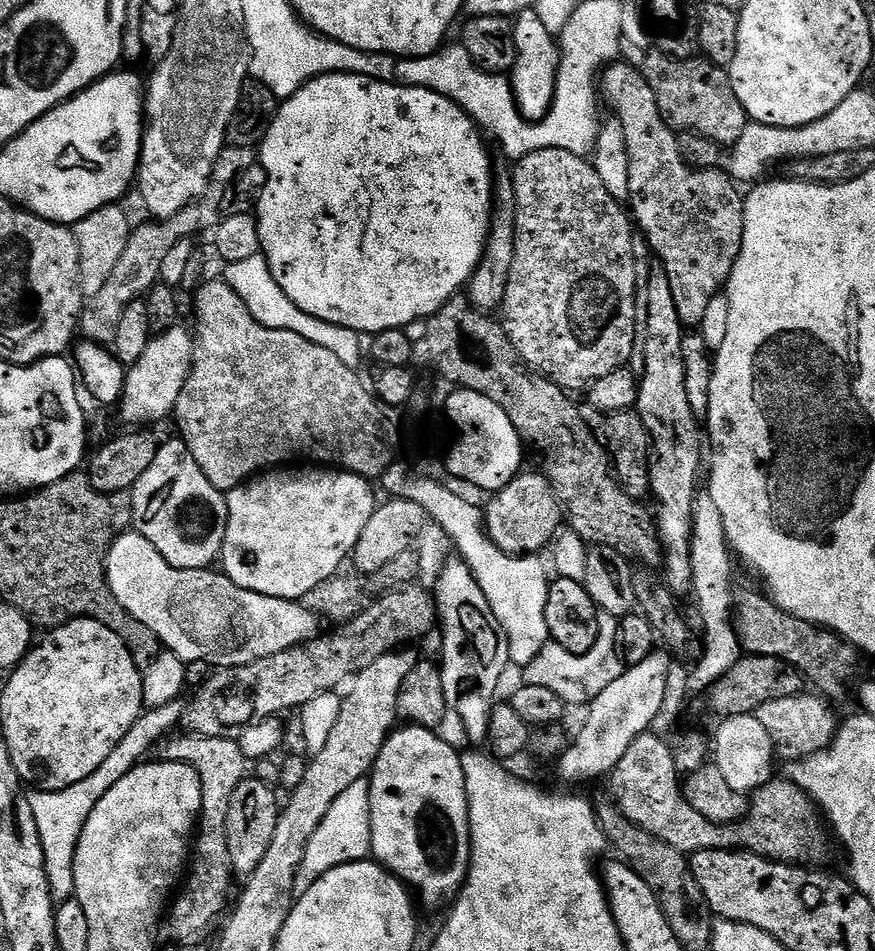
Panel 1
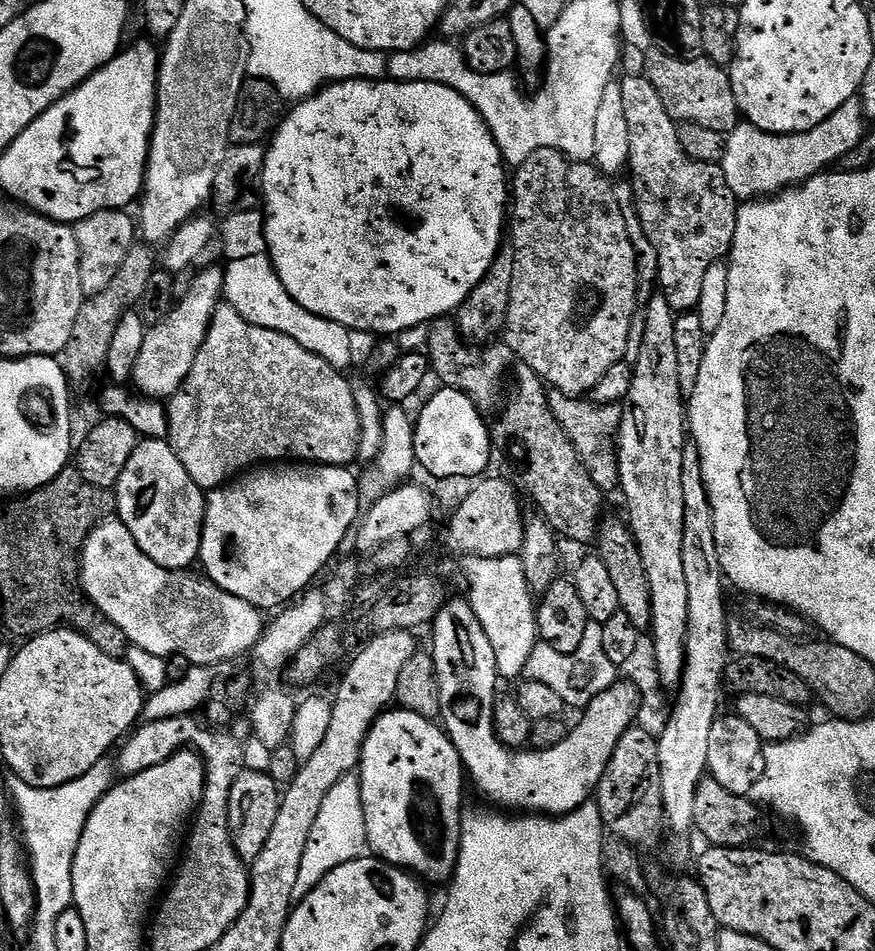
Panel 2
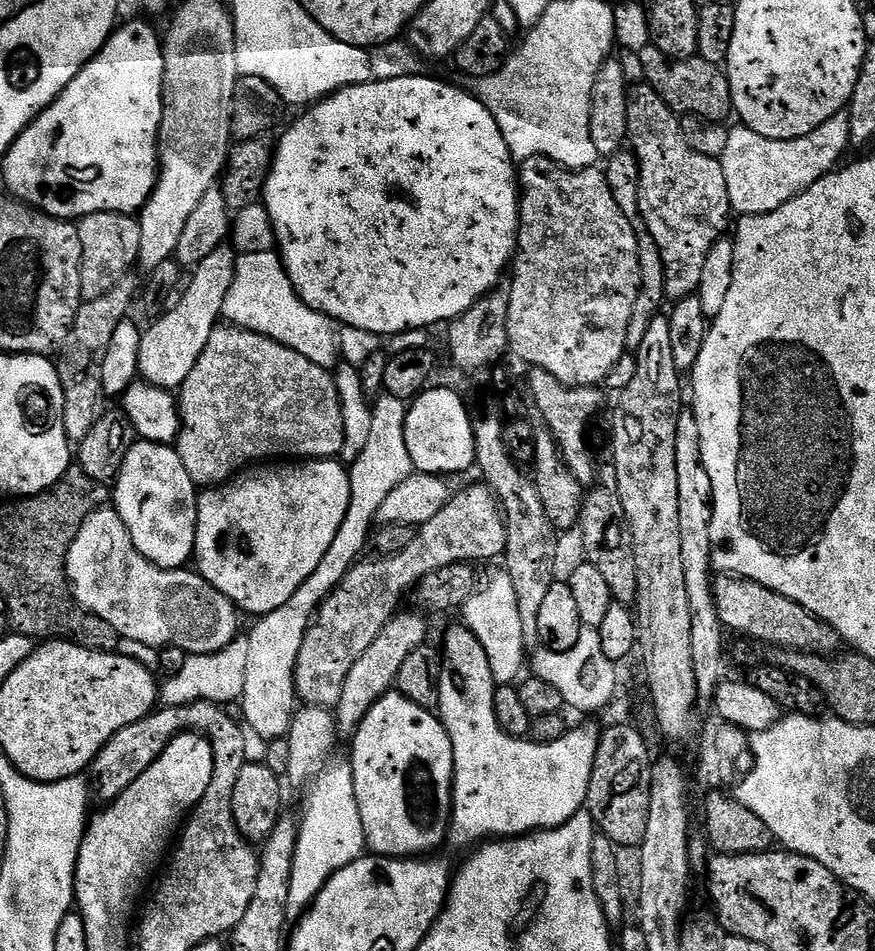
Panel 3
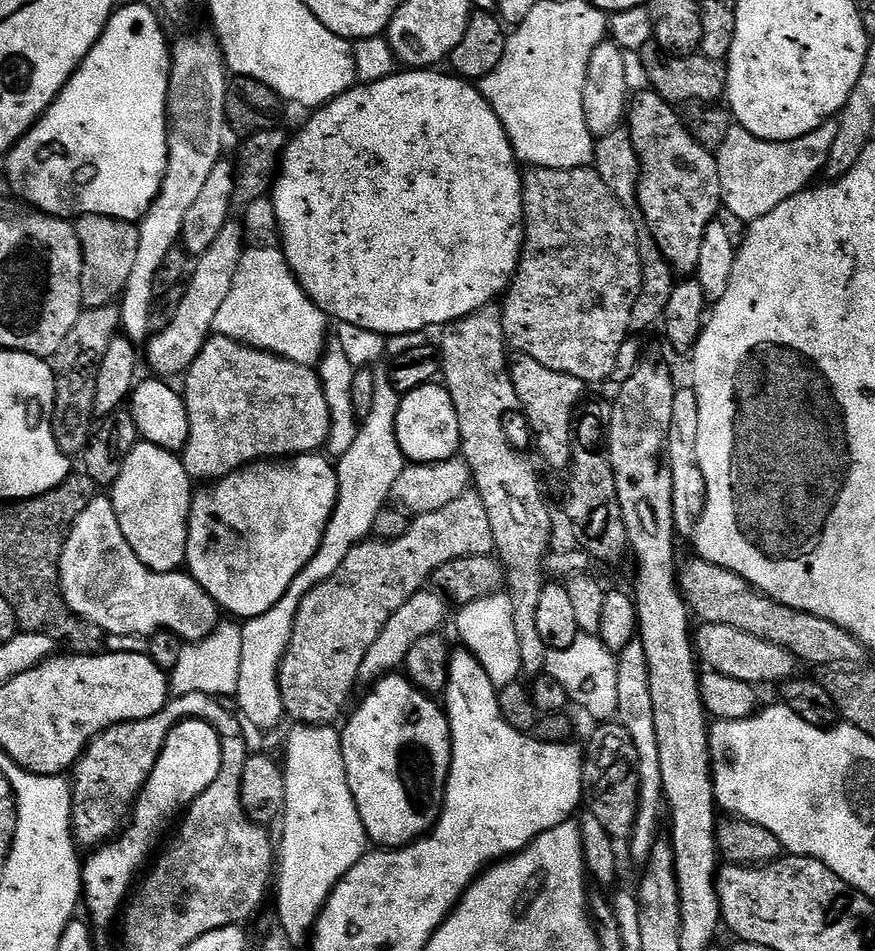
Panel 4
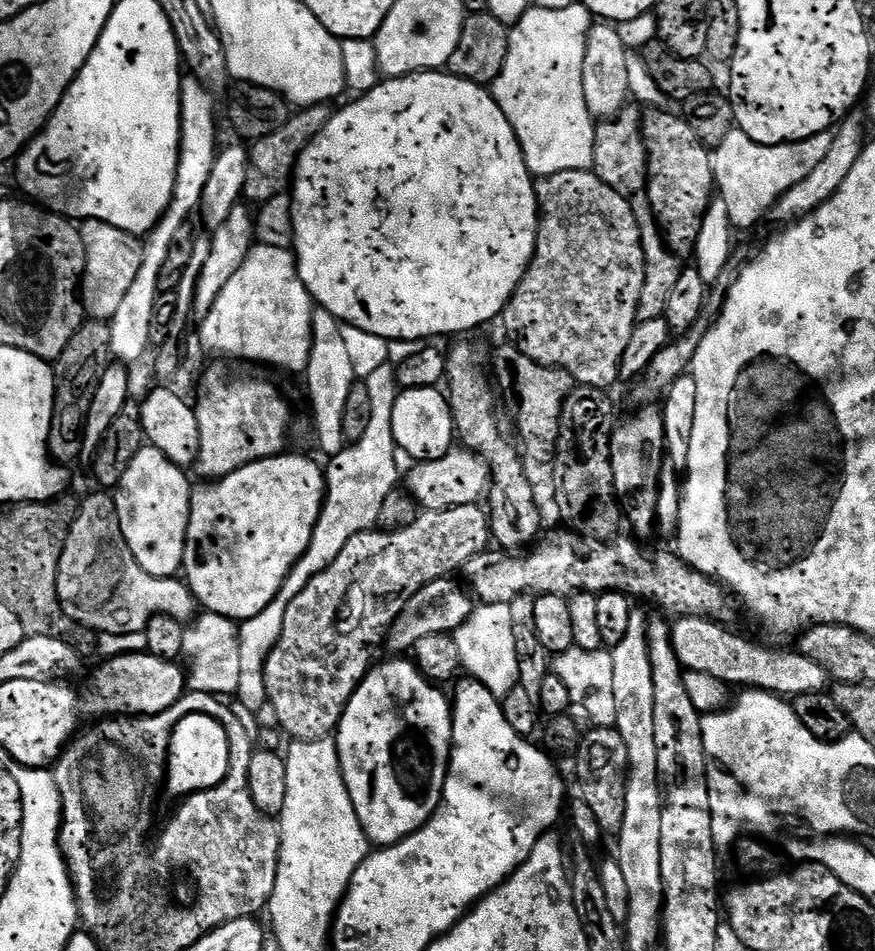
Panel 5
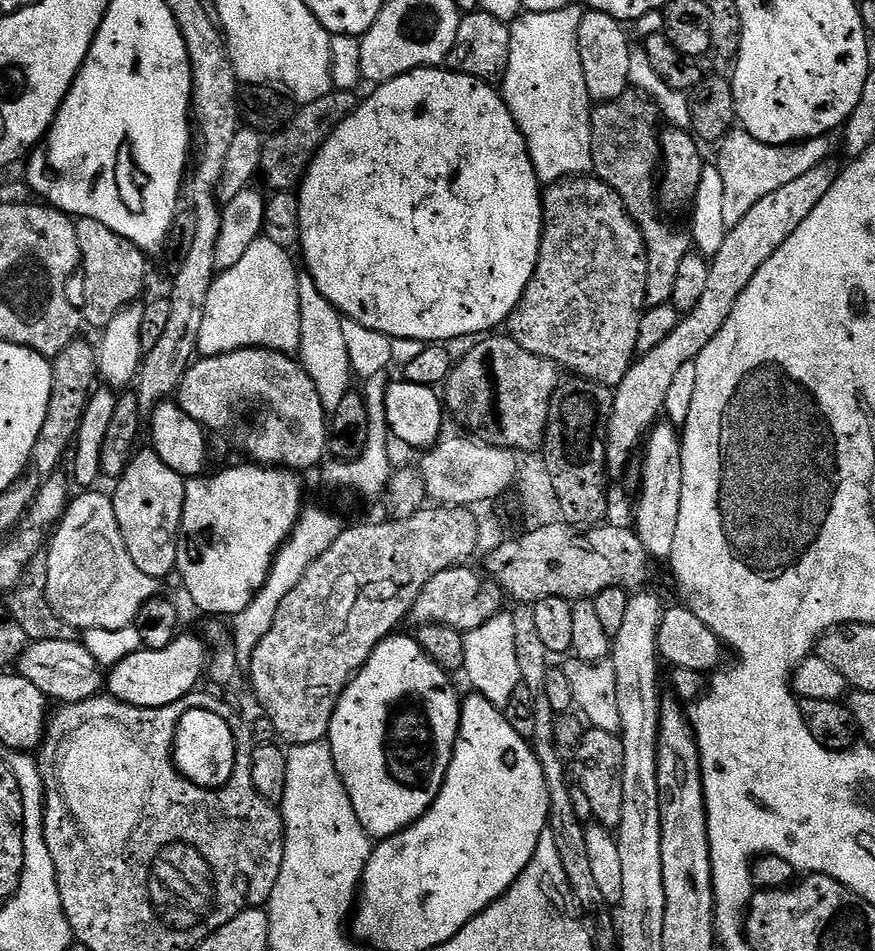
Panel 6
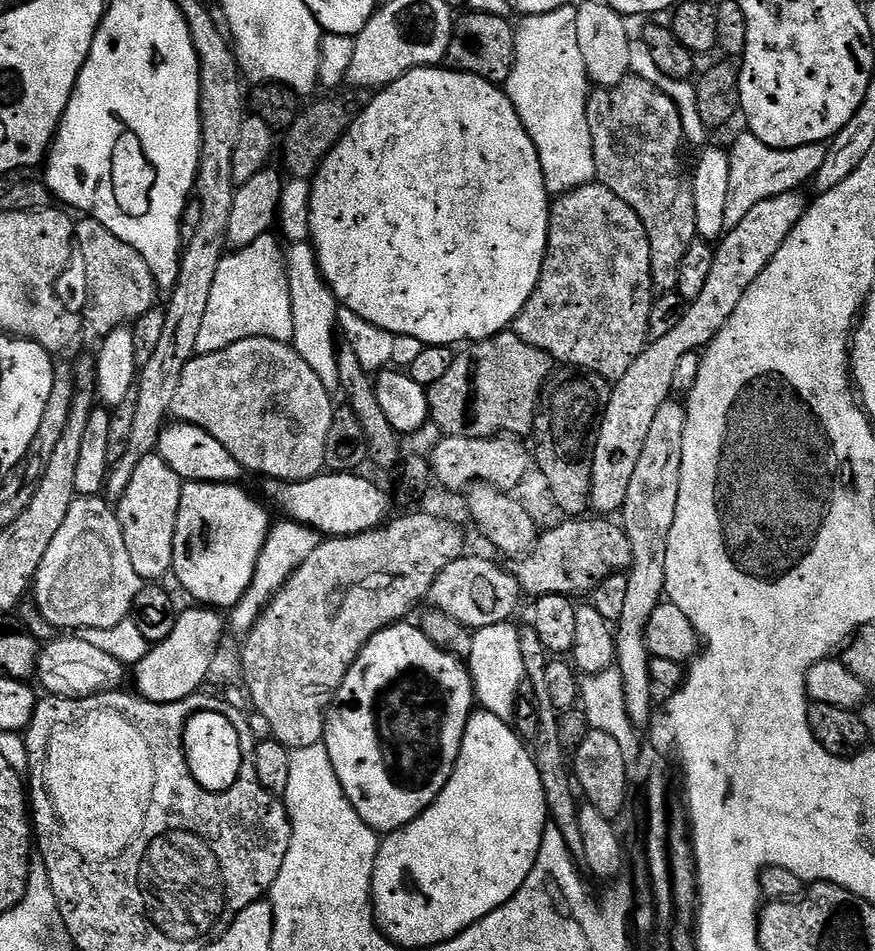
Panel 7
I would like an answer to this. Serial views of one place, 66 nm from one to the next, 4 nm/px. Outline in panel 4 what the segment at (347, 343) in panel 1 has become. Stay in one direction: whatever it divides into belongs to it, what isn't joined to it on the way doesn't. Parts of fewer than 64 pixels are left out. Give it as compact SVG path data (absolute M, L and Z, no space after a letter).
M249 247L242 254L238 274L234 274L234 286L230 295L222 302L222 310L214 317L213 333L217 336L234 338L251 348L261 348L263 352L273 352L275 356L298 362L307 368L319 365L330 339L330 317L304 293L304 287L296 281L292 267L288 265L280 248Z

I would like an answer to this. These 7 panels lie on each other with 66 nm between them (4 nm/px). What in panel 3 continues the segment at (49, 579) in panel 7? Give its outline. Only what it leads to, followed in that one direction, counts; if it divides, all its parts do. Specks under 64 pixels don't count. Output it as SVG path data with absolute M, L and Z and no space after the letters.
M112 506L99 508L86 520L82 530L78 530L78 538L74 538L68 551L68 583L72 585L72 595L80 607L110 622L123 639L144 643L157 650L170 646L180 647L189 656L210 655L230 646L242 632L242 613L235 602L214 590L214 586L195 570L159 568L157 564L151 564L136 549L122 518Z

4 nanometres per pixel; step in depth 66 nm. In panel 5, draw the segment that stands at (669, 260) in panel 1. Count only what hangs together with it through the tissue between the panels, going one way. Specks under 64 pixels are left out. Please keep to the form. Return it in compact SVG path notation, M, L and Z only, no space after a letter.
M648 106L643 109L644 121L640 132L644 136L644 145L648 150L648 197L652 213L660 223L660 231L668 242L668 249L681 258L691 257L696 251L698 230L702 230L702 218L706 214L708 205L714 198L716 179L712 169L712 152L690 130L683 115L667 112L664 106Z

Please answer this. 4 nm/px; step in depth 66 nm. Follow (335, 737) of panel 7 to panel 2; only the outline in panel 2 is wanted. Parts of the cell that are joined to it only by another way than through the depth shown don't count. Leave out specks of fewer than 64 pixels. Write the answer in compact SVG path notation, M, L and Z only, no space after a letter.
M403 710L383 712L362 746L358 775L366 818L367 847L379 859L415 874L421 881L433 880L441 885L451 881L460 853L460 791L466 785L466 773L464 763L460 761L460 751L443 727L436 720L422 718L422 714Z

